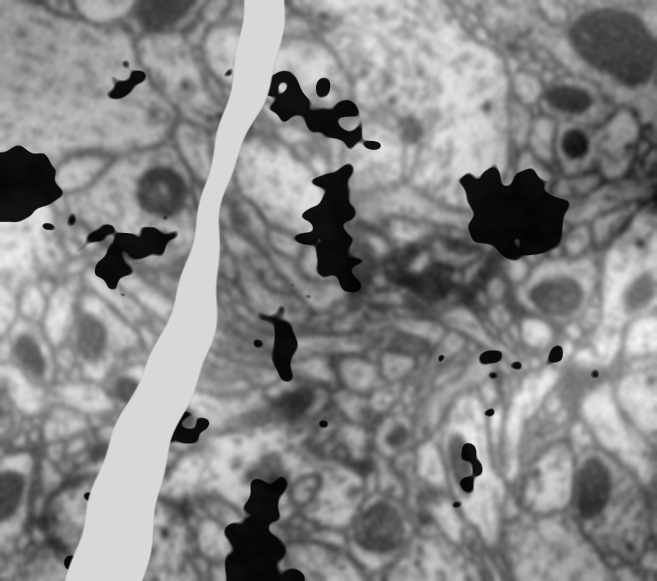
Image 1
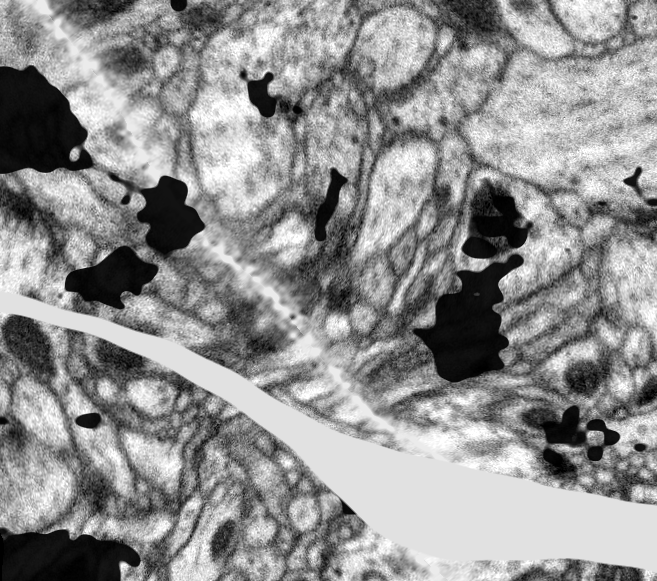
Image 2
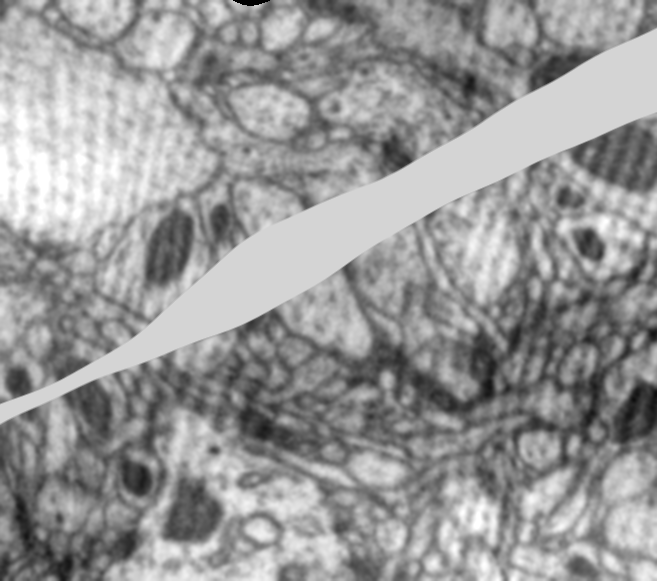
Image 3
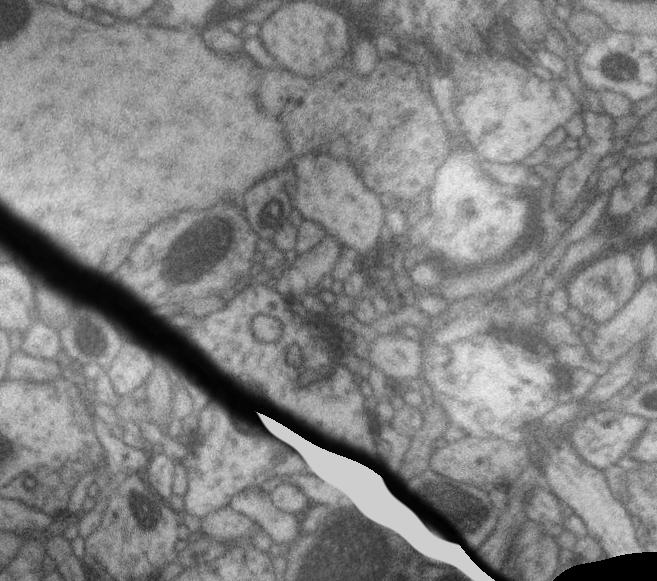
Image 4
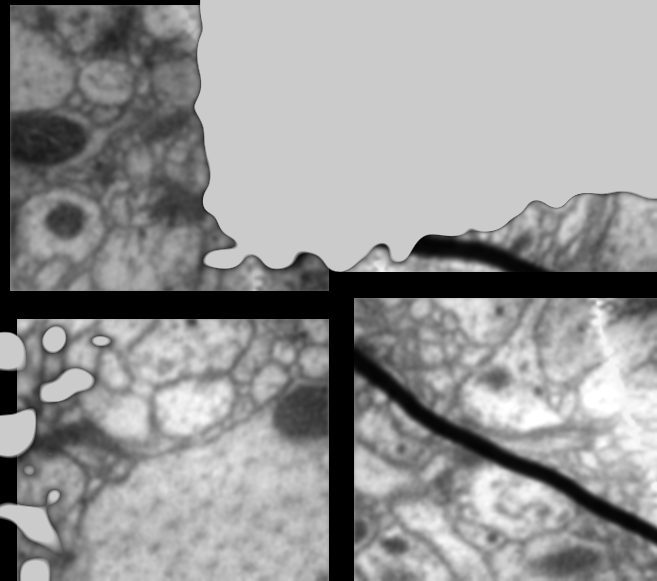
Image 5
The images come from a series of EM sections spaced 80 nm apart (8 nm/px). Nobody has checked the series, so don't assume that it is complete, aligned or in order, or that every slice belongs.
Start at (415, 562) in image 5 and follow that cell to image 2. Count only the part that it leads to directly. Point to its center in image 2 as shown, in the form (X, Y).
(189, 512)

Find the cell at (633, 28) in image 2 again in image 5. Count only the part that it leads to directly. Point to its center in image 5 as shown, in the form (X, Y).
(268, 381)

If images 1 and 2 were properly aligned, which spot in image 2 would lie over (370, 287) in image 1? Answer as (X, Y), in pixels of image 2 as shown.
(334, 306)

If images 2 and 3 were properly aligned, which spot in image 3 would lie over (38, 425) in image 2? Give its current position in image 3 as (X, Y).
(635, 478)

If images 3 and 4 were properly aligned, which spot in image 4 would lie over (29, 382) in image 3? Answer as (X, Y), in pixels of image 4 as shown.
(110, 343)

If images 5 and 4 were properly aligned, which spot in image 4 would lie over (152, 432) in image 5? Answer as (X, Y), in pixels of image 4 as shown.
(171, 5)

